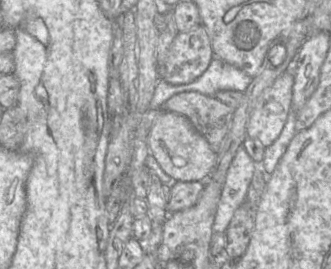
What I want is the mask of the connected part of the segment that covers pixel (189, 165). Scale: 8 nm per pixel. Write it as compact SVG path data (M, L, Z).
M159 110L147 141L150 153L166 174L179 181L203 181L205 186L215 167L217 153L185 116L168 110Z

